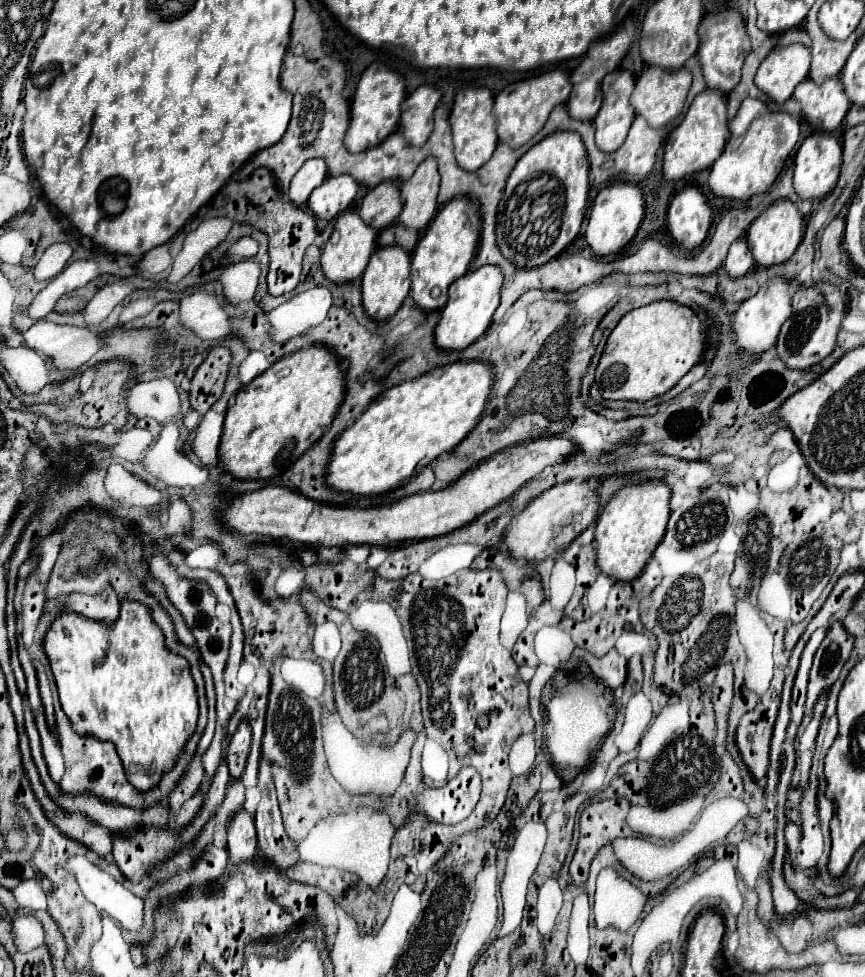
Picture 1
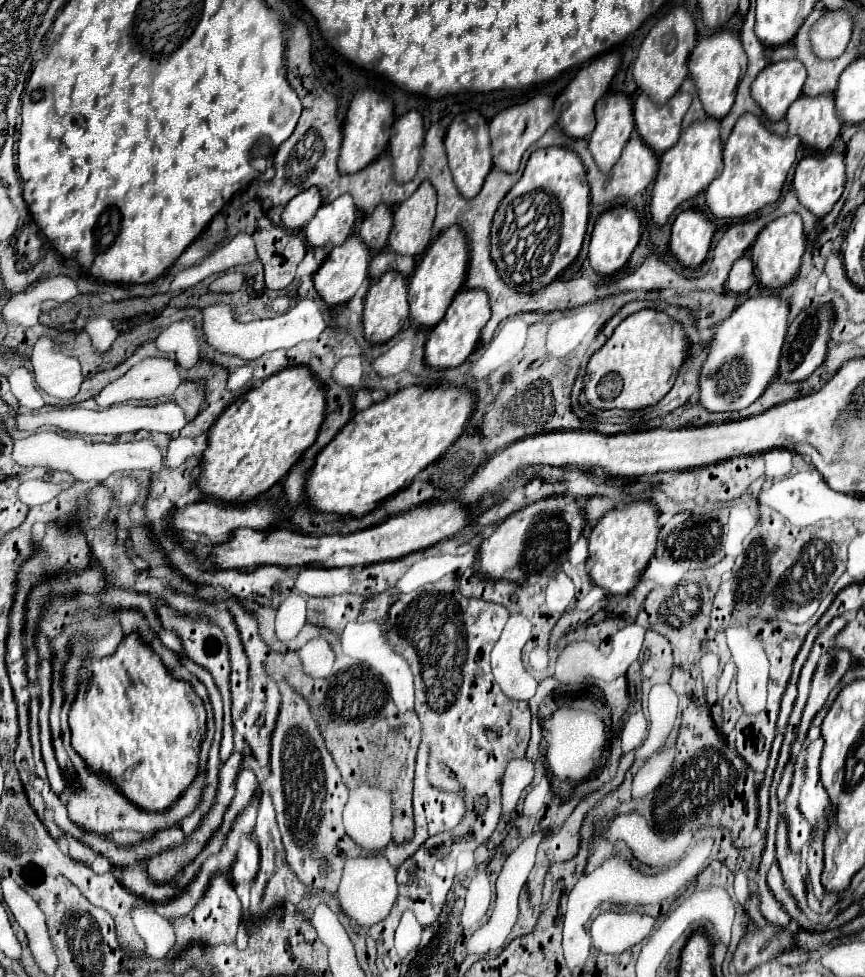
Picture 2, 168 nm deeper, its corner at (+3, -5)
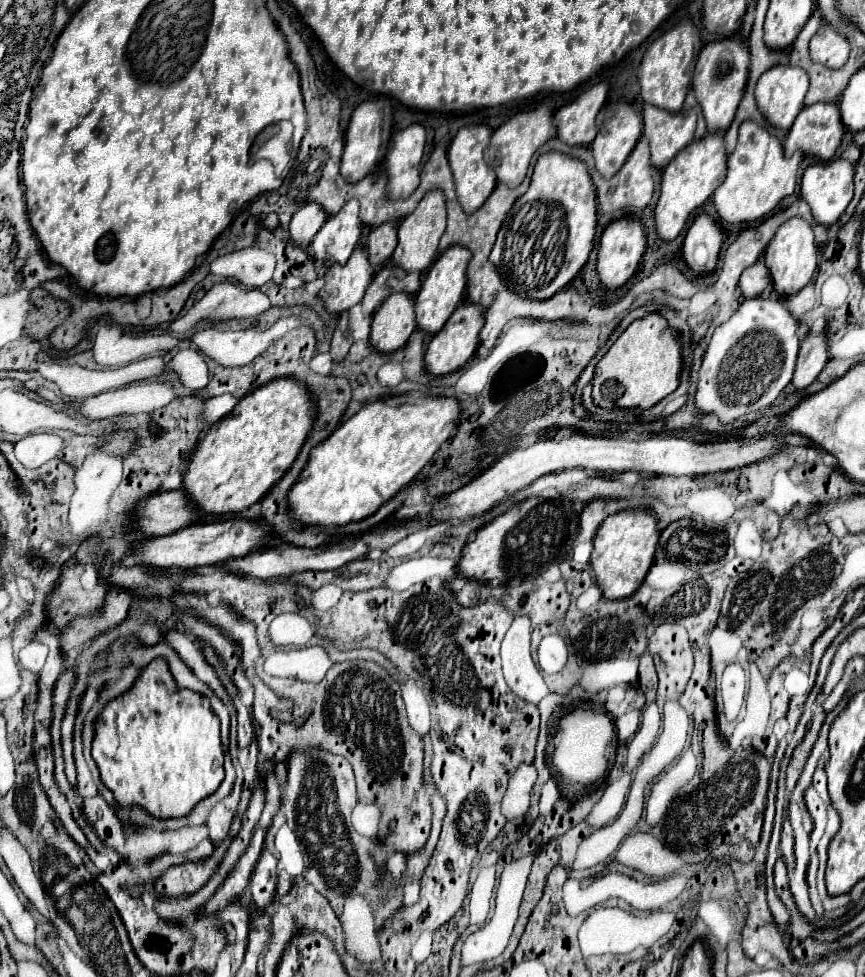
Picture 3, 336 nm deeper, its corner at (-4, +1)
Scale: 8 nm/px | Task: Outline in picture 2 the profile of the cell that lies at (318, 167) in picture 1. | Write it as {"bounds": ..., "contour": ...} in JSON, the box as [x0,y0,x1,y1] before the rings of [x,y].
{"bounds":[282,186,322,230],"contour":[[[316,186],[300,192],[284,210],[282,210],[282,224],[288,230],[300,230],[306,226],[306,222],[314,216],[314,210],[322,204],[320,190]]]}

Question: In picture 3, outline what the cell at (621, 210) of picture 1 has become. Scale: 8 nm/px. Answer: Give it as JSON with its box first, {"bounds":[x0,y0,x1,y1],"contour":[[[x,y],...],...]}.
{"bounds":[597,218,645,290],"contour":[[[619,218],[611,222],[601,236],[597,254],[597,276],[599,282],[609,290],[619,290],[637,272],[639,260],[645,252],[645,230],[637,218]]]}

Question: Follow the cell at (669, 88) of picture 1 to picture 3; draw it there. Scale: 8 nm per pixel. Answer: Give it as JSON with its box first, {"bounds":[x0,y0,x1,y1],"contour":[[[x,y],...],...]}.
{"bounds":[643,106,695,168],"contour":[[[655,106],[643,108],[643,136],[649,140],[651,164],[655,168],[665,168],[677,156],[677,152],[681,152],[693,140],[695,120],[695,110],[671,114]]]}

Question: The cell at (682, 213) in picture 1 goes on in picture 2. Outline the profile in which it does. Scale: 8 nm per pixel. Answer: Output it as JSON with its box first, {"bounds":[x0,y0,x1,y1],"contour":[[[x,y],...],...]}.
{"bounds":[670,210,714,268],"contour":[[[684,210],[676,216],[672,224],[670,248],[684,266],[696,268],[708,254],[712,234],[714,224],[702,212]]]}

